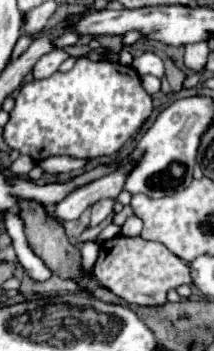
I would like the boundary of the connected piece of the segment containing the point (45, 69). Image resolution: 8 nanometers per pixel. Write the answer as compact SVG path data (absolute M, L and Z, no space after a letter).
M54 48L50 54L42 56L42 58L36 62L36 66L32 68L34 80L42 80L42 78L52 76L52 74L58 70L58 66L60 66L68 56L70 56L70 54L66 54L66 52L60 50L60 48Z

